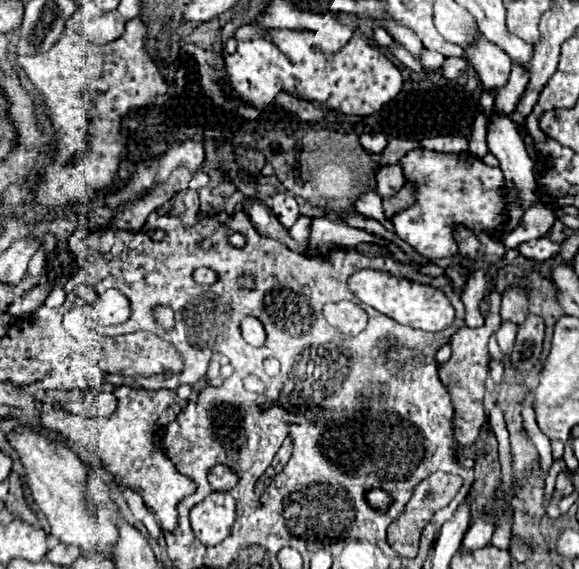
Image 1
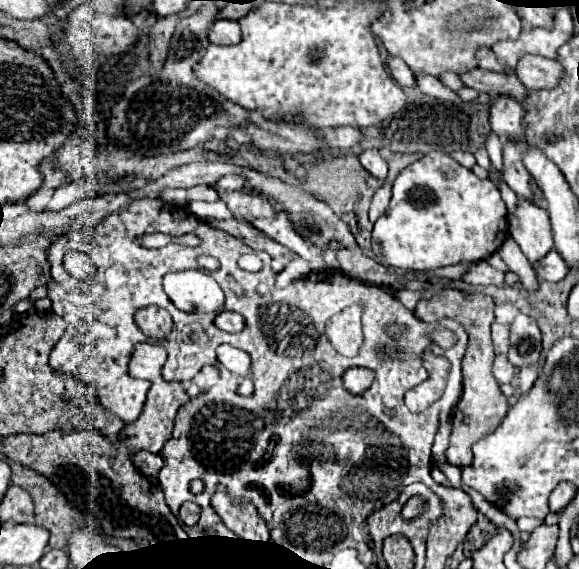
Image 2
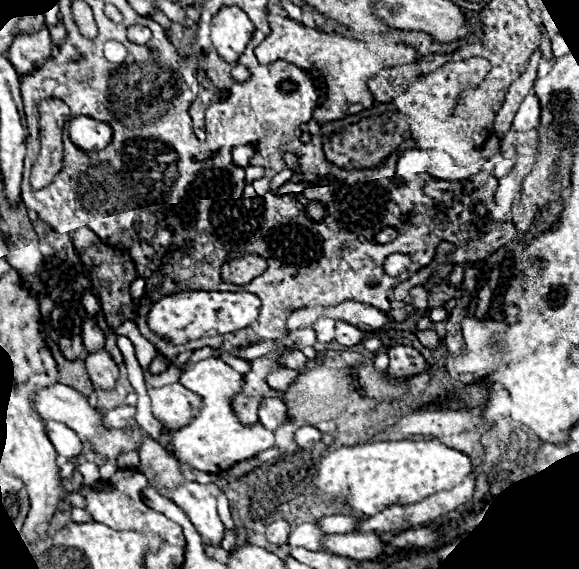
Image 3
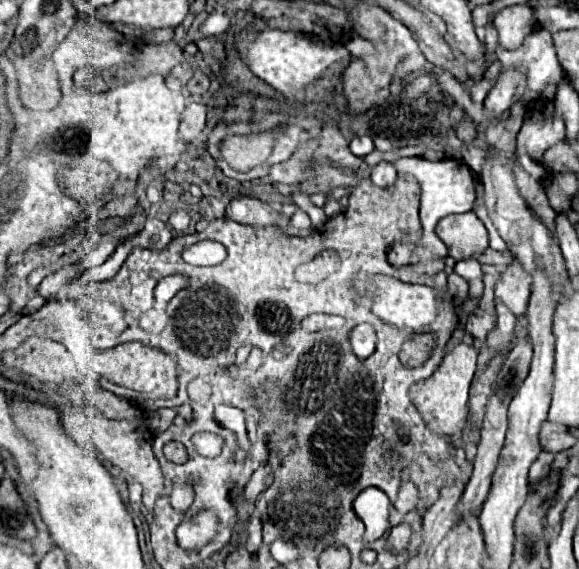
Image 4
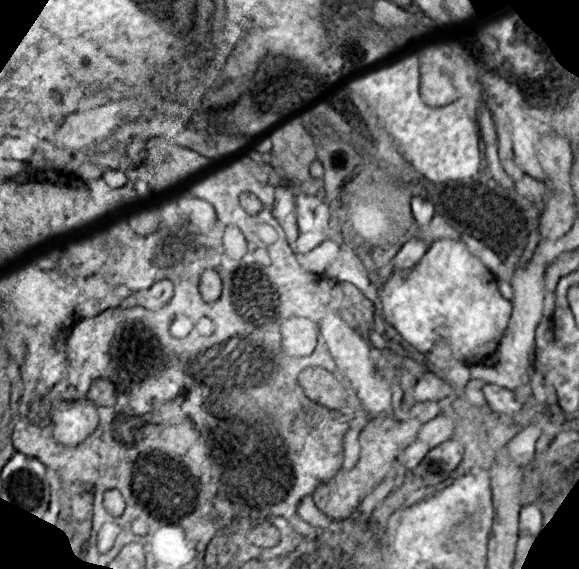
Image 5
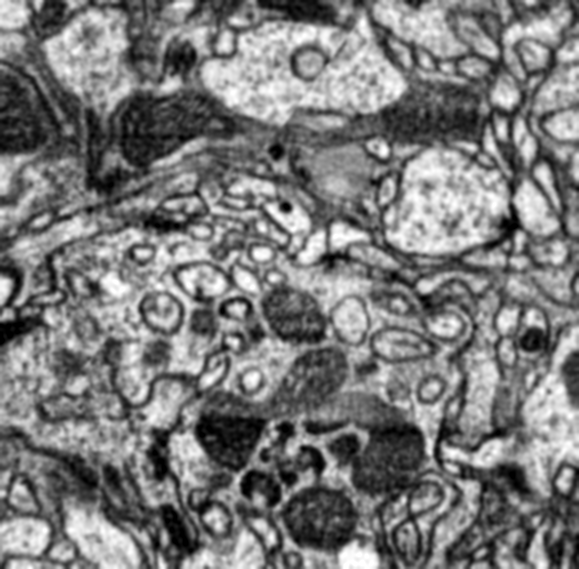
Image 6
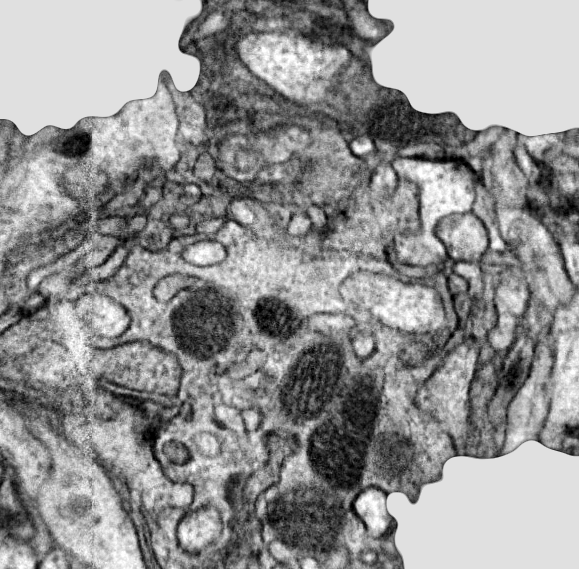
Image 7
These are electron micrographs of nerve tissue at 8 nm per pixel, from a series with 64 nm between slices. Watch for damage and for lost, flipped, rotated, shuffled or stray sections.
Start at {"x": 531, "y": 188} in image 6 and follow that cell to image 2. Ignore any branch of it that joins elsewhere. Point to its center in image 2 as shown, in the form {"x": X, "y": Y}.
{"x": 530, "y": 228}

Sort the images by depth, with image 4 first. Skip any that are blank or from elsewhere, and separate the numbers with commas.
4, 7, 3, 1, 5, 6, 2

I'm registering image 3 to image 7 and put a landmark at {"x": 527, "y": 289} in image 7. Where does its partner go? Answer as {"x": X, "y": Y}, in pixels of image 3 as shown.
{"x": 96, "y": 394}

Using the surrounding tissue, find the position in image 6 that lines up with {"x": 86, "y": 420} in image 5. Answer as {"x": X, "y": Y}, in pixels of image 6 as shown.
{"x": 224, "y": 509}

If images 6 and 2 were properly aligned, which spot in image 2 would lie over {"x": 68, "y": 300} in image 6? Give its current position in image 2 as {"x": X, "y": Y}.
{"x": 76, "y": 289}

